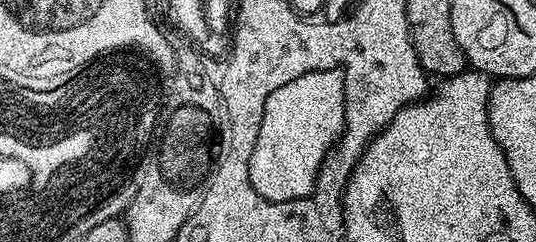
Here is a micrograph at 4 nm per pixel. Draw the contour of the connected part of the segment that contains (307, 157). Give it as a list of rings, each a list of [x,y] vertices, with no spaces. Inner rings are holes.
[[[341,69],[308,72],[304,76],[296,76],[296,80],[288,80],[288,84],[280,84],[280,88],[276,88],[276,92],[272,92],[264,104],[264,120],[260,120],[260,136],[256,136],[256,144],[252,148],[248,164],[248,180],[252,188],[256,188],[259,196],[269,202],[309,198],[318,182],[318,169],[324,165],[328,155],[335,149],[336,143],[343,137],[345,128],[346,76]]]

